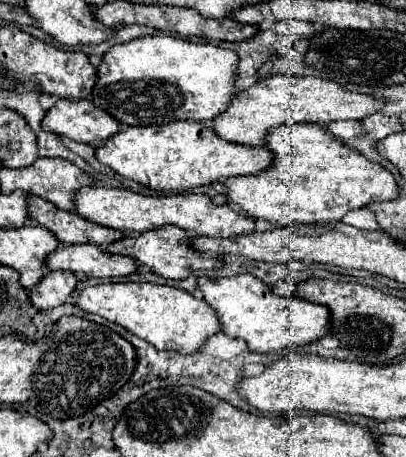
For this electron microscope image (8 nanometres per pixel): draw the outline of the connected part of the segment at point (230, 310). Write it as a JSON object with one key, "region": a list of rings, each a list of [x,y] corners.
{"region":[[[251,274],[231,278],[199,278],[199,290],[205,302],[219,314],[223,334],[241,338],[253,352],[279,352],[309,346],[329,334],[329,308],[303,298],[285,298],[273,294],[271,286]]]}

